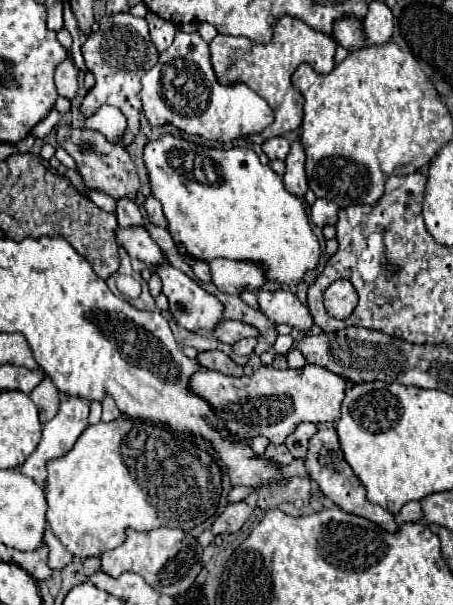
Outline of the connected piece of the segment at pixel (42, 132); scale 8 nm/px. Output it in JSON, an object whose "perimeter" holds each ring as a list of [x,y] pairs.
{"perimeter":[[[52,109],[51,112],[49,112],[49,116],[45,118],[45,120],[41,120],[35,128],[33,128],[33,132],[31,132],[31,136],[33,138],[45,138],[53,128],[55,128],[55,124],[59,122],[59,112],[57,110]]]}

